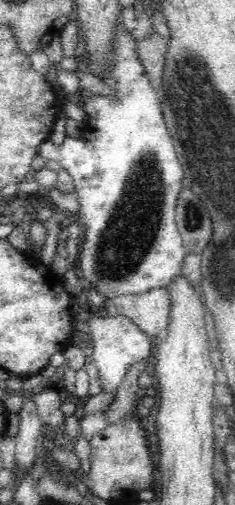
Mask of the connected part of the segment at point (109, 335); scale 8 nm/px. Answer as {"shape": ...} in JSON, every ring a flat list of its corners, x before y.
{"shape":[[86,313,85,321,90,327,94,342,93,359,98,367,102,390,103,392,116,392,128,368,138,360,145,360,155,351,156,341,144,334,144,331,127,316,94,317]]}

